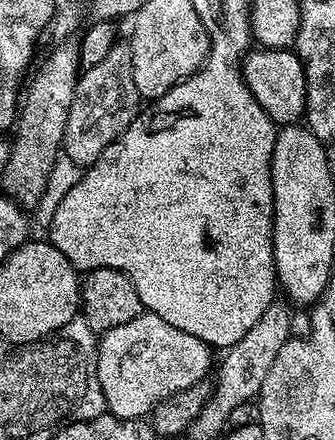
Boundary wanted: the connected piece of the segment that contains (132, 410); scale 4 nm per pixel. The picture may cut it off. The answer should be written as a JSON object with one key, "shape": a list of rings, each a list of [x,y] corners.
{"shape":[[[148,310],[142,311],[139,318],[131,318],[131,322],[126,322],[124,326],[115,326],[115,330],[100,333],[97,342],[97,373],[105,399],[104,407],[108,415],[117,416],[120,420],[148,417],[154,406],[171,398],[171,394],[179,394],[179,390],[187,390],[187,386],[195,386],[195,382],[206,379],[214,364],[214,349],[195,338],[195,334],[187,334],[171,326],[171,322],[163,322],[163,318]]]}

